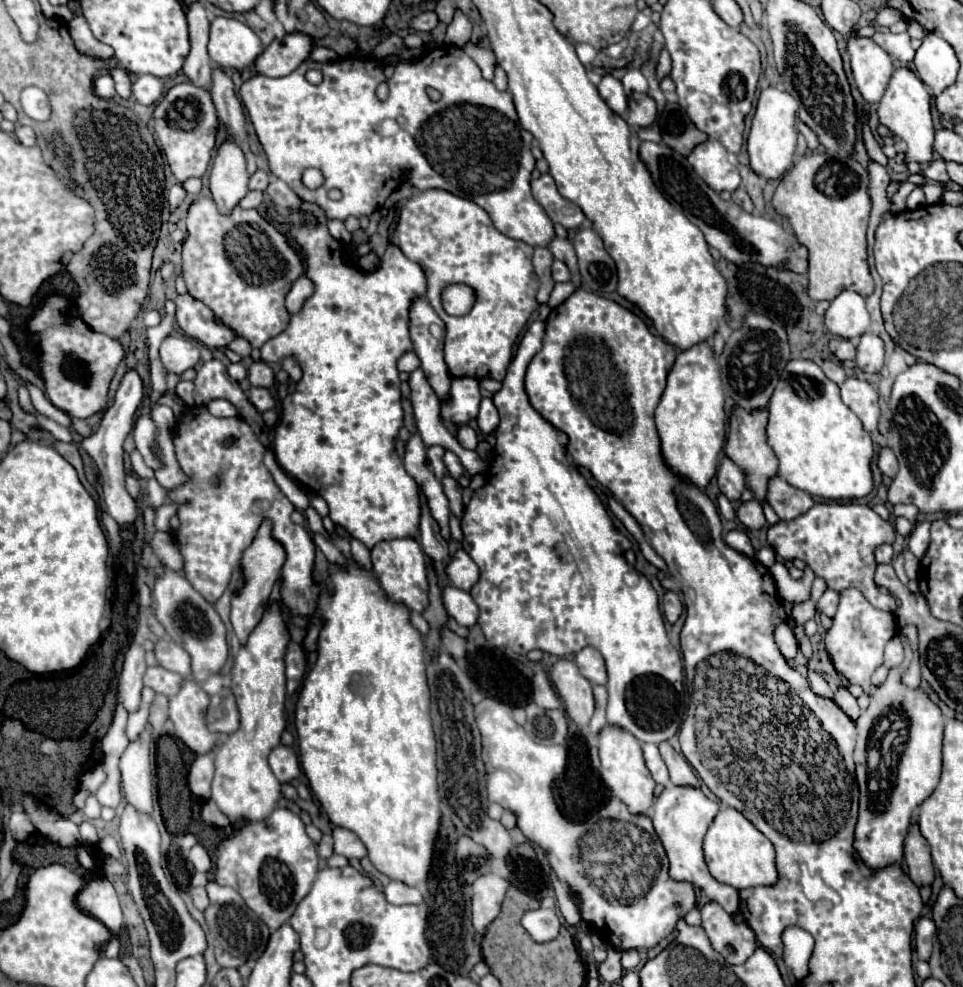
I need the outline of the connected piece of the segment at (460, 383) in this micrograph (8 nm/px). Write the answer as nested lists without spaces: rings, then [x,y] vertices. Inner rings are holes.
[[[453,379],[451,401],[441,405],[441,417],[455,425],[469,423],[479,415],[481,391],[477,379]]]

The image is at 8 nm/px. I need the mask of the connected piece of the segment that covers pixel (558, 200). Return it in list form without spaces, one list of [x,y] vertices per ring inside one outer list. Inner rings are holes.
[[[541,175],[537,181],[531,181],[531,189],[535,201],[545,209],[545,213],[553,223],[563,225],[565,229],[581,227],[581,223],[585,221],[583,211],[575,203],[559,195],[555,187],[555,179],[551,175]]]

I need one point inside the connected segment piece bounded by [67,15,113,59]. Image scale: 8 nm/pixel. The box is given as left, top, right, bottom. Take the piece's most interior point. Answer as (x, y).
(85, 43)

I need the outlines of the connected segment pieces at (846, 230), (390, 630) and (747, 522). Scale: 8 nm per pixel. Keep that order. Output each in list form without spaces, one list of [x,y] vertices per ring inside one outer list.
[[[827,153],[805,155],[779,181],[773,195],[773,207],[789,221],[797,241],[809,251],[807,295],[813,301],[833,301],[845,289],[851,289],[863,297],[873,293],[865,241],[871,211],[867,183],[869,173],[857,159],[837,159]]]
[[[351,565],[347,571],[331,567],[331,585],[333,593],[323,593],[319,599],[319,617],[325,619],[325,625],[319,633],[319,657],[315,667],[307,673],[295,707],[295,727],[299,737],[299,761],[301,769],[309,779],[309,787],[315,793],[317,801],[321,803],[323,811],[327,813],[329,821],[337,827],[353,831],[363,845],[367,847],[367,857],[373,867],[387,875],[391,881],[401,881],[409,887],[417,887],[419,883],[427,883],[433,855],[435,855],[435,841],[439,837],[441,827],[441,807],[439,807],[439,793],[437,793],[437,767],[435,767],[435,735],[429,717],[429,687],[425,677],[425,659],[423,659],[423,641],[417,629],[409,623],[409,611],[405,605],[391,603],[379,589],[375,575]]]
[[[753,499],[747,503],[741,503],[737,509],[737,519],[747,527],[747,529],[761,529],[767,521],[763,515],[763,507]]]

